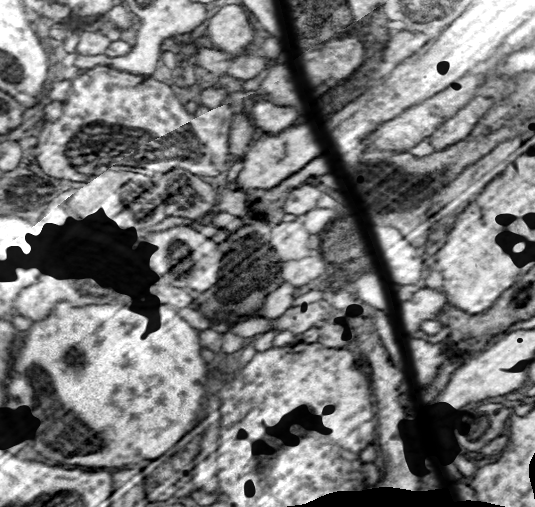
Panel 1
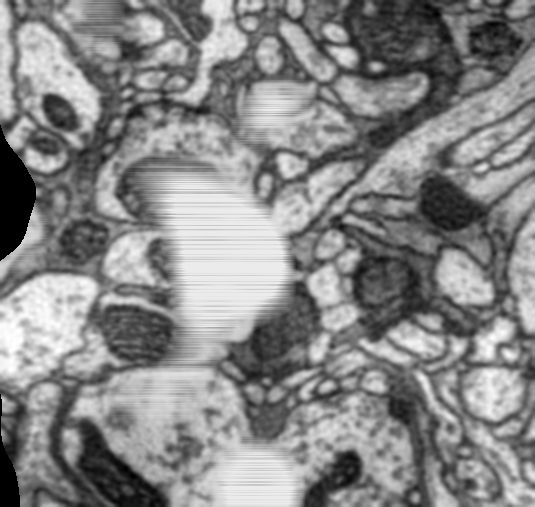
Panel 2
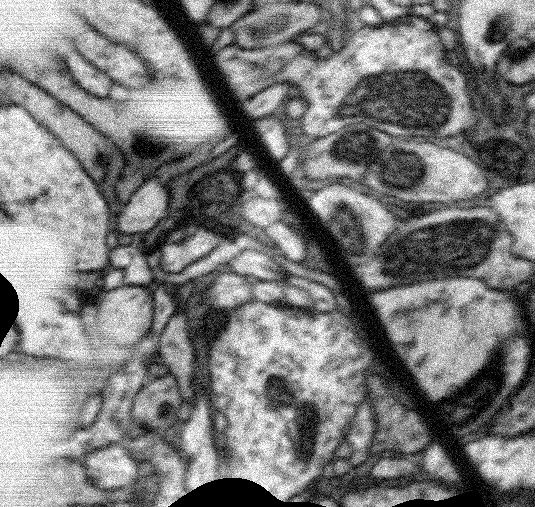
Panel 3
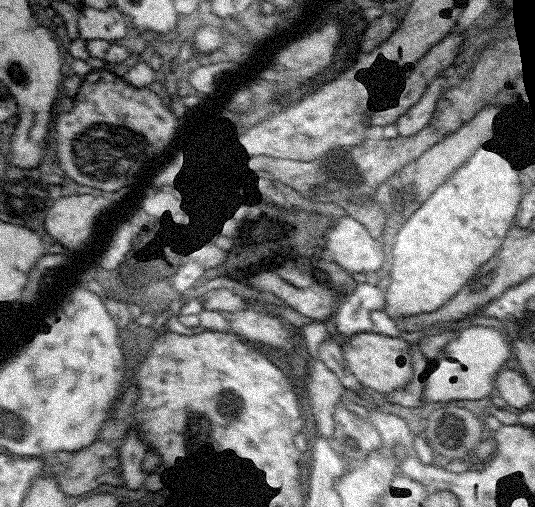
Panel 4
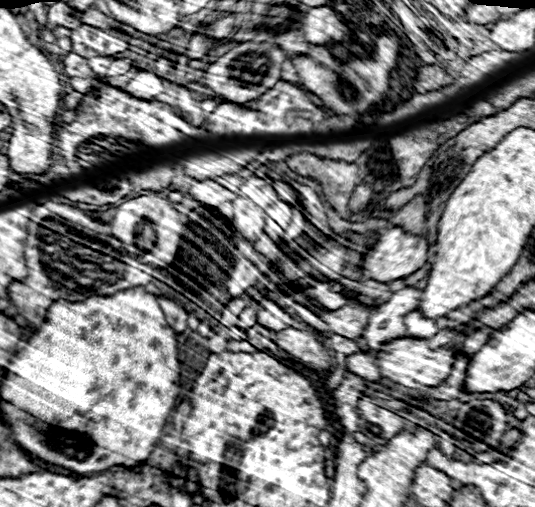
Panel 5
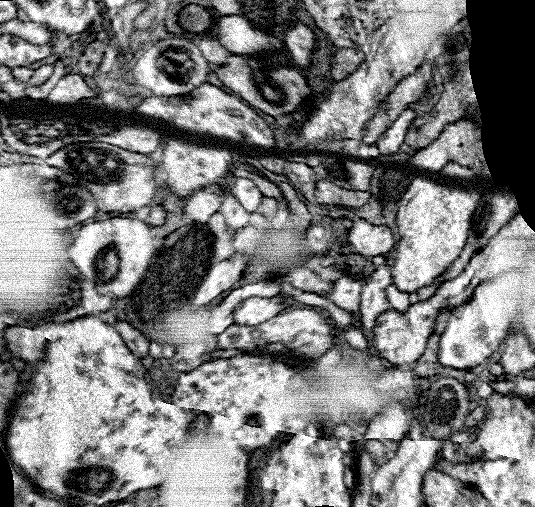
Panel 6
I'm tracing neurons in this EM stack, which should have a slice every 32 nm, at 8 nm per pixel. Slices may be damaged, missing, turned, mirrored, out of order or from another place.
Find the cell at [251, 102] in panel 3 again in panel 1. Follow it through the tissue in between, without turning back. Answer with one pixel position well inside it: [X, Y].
[272, 120]

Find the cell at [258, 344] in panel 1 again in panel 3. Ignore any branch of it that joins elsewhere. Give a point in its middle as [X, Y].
[323, 298]

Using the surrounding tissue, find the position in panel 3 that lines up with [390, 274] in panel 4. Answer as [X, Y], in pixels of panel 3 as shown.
[109, 237]

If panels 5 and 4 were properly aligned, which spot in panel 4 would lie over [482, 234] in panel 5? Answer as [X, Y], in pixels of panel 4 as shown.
[432, 263]

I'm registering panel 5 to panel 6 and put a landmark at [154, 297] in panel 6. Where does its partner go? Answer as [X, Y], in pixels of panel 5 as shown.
[194, 269]

